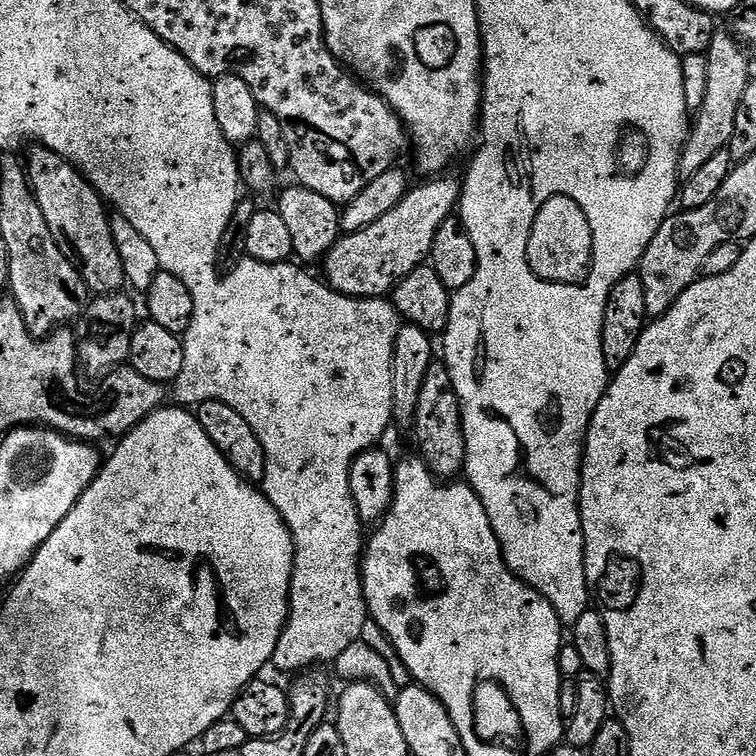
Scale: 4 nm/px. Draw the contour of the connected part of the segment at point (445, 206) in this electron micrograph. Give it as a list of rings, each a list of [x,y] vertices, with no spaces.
[[[428,178],[425,184],[413,187],[390,210],[390,214],[382,214],[374,226],[366,226],[366,230],[361,232],[350,232],[341,235],[335,246],[328,251],[328,255],[322,261],[324,267],[323,275],[327,283],[336,292],[343,296],[355,296],[358,300],[375,300],[384,298],[391,293],[402,278],[406,278],[416,268],[421,267],[431,257],[432,247],[434,246],[434,234],[438,234],[438,226],[446,222],[457,211],[460,198],[460,188],[452,180],[440,180],[444,178]]]

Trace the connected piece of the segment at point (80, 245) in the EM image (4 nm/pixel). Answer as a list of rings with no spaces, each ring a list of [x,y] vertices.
[[[43,146],[30,148],[27,149],[28,160],[26,156],[28,184],[38,206],[42,206],[42,218],[46,218],[50,234],[54,234],[54,242],[58,242],[58,250],[62,250],[95,295],[121,291],[126,284],[122,258],[118,258],[118,246],[114,246],[114,234],[110,234],[110,212],[104,197],[73,164],[67,164],[61,156],[54,154],[54,150]]]

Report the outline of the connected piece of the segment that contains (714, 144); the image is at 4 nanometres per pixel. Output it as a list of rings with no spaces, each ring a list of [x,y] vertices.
[[[716,31],[706,53],[708,58],[706,102],[702,102],[688,138],[684,142],[684,151],[680,153],[681,181],[689,180],[704,163],[714,158],[714,154],[728,148],[730,138],[734,134],[734,118],[738,118],[742,94],[746,94],[746,86],[750,79],[748,56],[740,51],[744,51],[742,45],[731,32]]]

